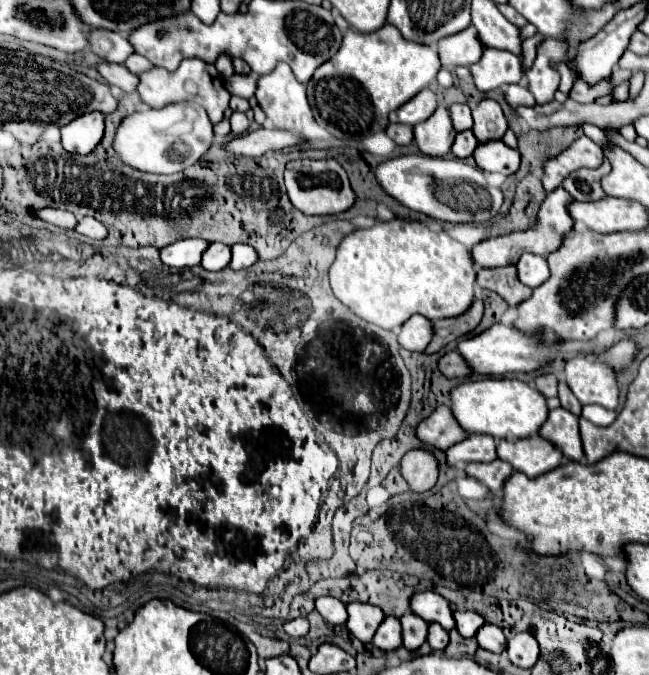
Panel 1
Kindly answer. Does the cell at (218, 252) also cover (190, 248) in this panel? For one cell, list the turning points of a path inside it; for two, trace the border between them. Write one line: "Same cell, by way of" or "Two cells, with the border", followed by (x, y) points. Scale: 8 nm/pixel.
Two cells, with the border (200, 266), (202, 253), (204, 253), (205, 248), (208, 248), (209, 244)

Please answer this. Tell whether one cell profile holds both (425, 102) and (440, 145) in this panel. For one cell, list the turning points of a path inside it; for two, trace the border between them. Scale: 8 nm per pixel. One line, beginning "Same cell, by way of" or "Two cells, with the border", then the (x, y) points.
Two cells, with the border (413, 126), (423, 123), (428, 117), (431, 117), (439, 105)

